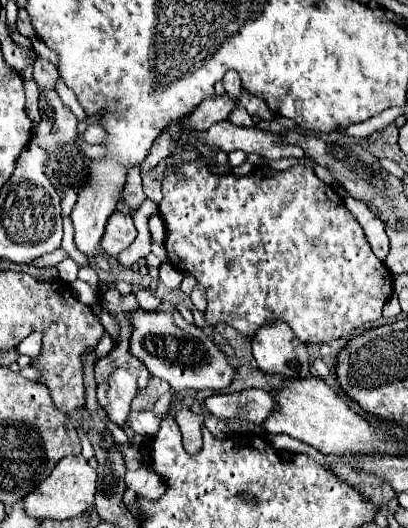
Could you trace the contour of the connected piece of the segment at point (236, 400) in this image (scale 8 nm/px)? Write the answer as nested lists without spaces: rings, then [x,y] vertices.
[[[249,388],[233,394],[209,396],[205,400],[205,406],[215,418],[241,418],[261,426],[269,412],[275,408],[275,398],[271,392]]]

